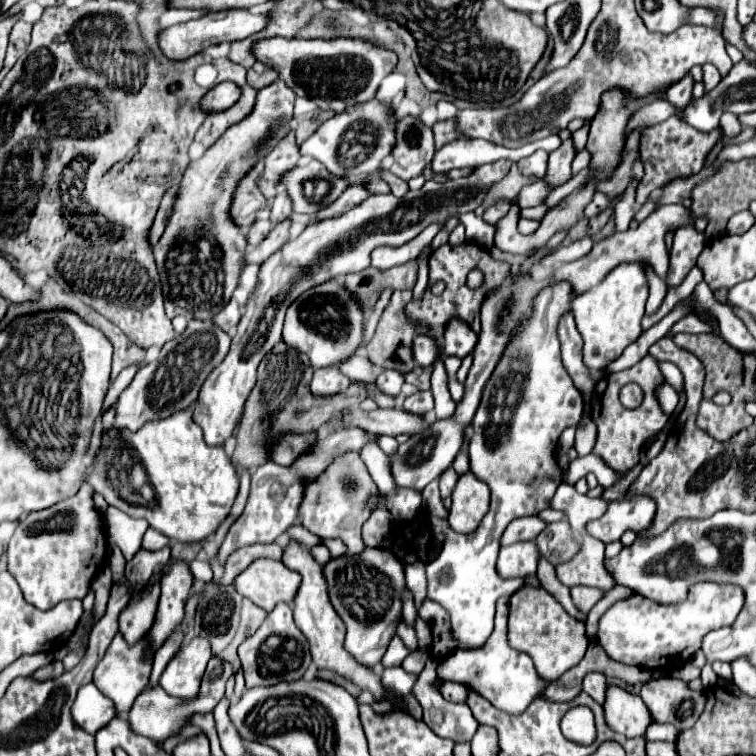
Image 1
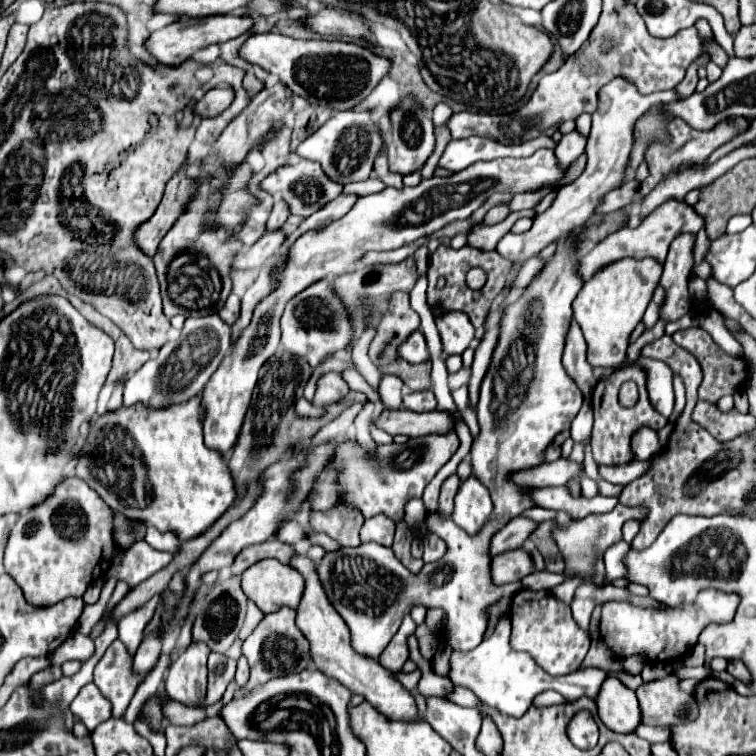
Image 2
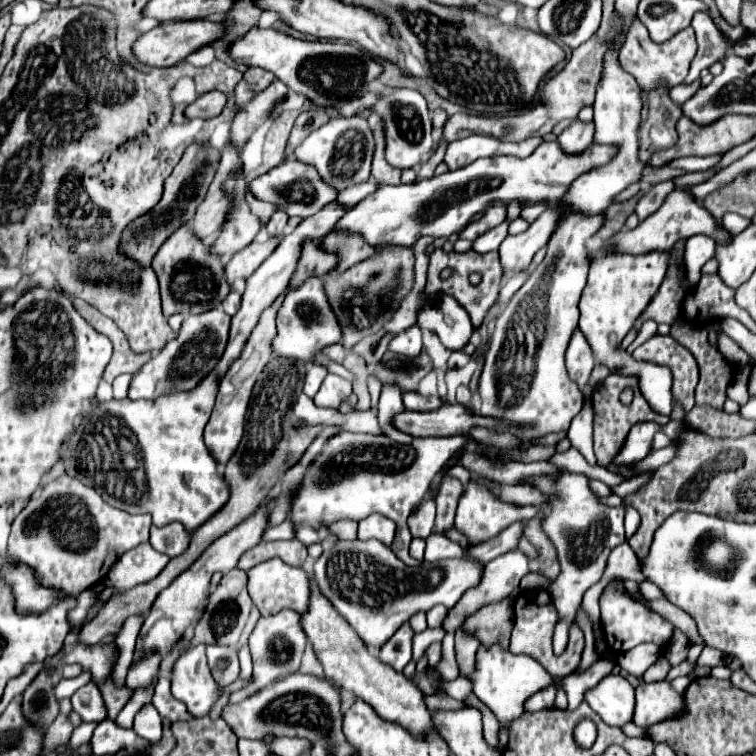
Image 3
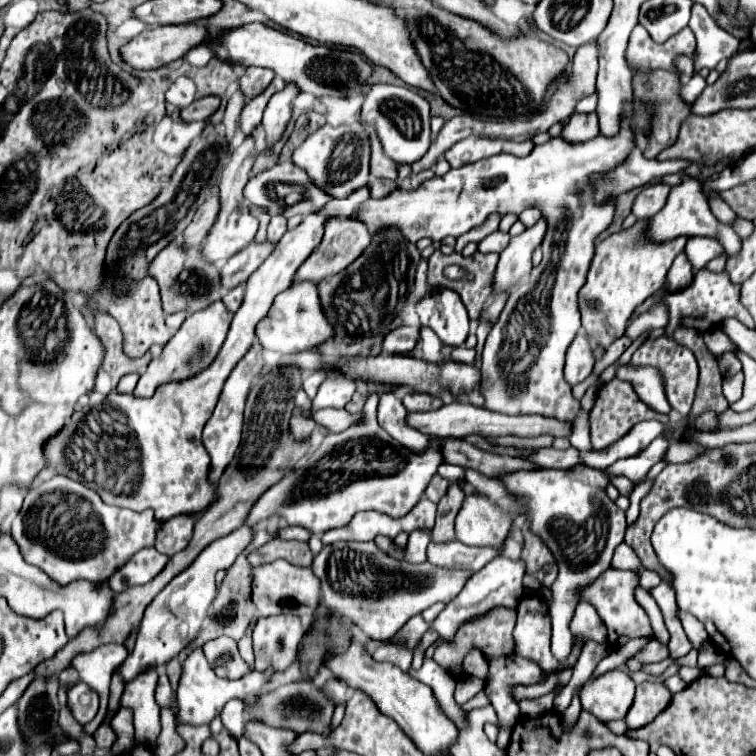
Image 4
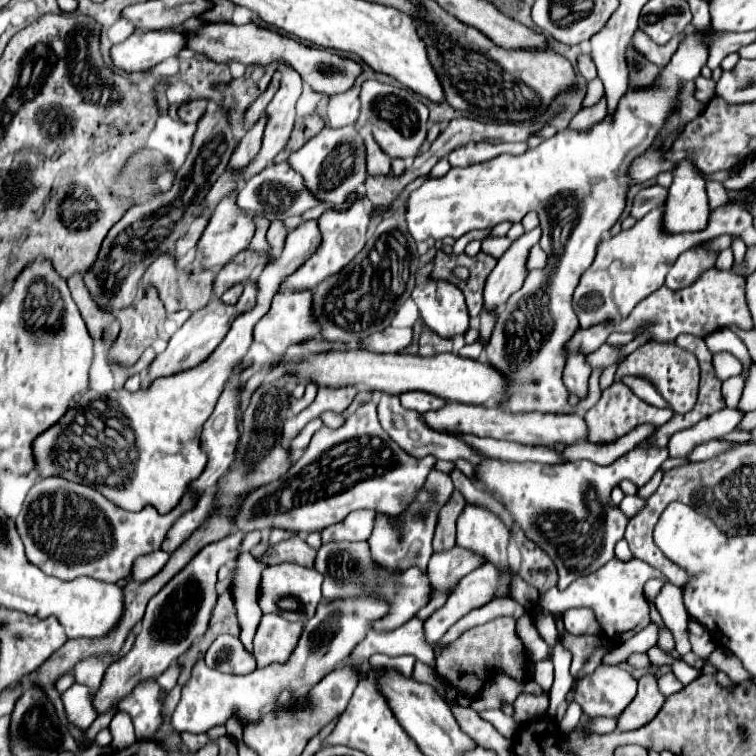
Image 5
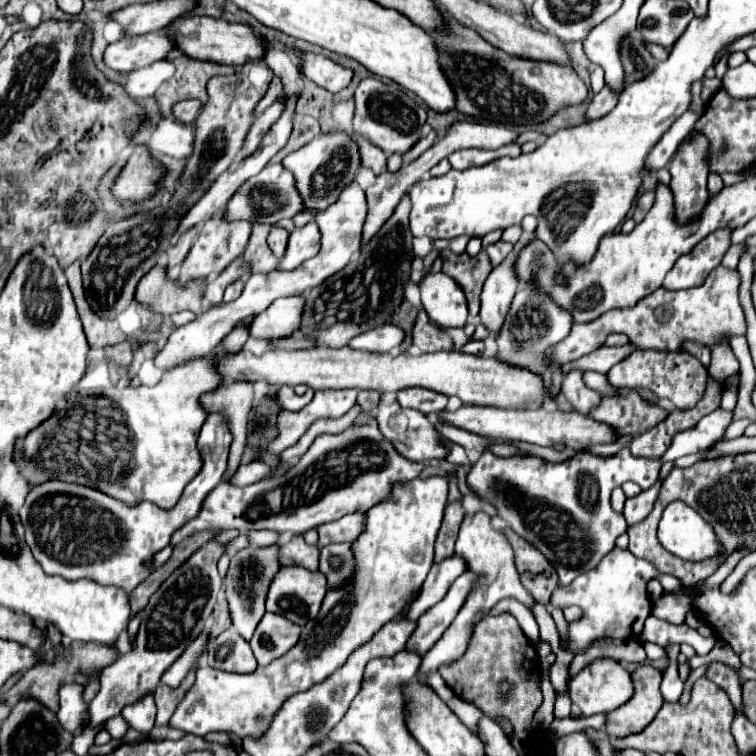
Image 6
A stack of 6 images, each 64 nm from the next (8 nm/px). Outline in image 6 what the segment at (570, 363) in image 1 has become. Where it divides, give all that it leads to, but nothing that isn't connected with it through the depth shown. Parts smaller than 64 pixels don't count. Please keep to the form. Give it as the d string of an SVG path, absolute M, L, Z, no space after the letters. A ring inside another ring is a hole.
M582 370L568 372L562 382L562 392L578 414L588 414L602 402L602 396L582 382Z

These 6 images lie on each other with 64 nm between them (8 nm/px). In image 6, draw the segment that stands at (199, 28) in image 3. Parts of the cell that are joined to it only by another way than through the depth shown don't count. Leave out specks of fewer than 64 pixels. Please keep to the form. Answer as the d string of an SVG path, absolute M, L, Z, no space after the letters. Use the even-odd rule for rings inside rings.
M162 34L124 36L106 48L104 64L116 72L130 72L166 58L172 48L174 42Z

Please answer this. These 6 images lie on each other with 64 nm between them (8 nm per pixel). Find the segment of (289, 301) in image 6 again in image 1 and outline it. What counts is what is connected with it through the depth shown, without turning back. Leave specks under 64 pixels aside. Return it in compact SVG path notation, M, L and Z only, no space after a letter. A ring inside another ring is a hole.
M328 280L306 292L294 304L290 304L284 320L284 344L298 352L308 354L314 368L334 366L348 358L362 340L362 310L356 298L346 292L340 280Z

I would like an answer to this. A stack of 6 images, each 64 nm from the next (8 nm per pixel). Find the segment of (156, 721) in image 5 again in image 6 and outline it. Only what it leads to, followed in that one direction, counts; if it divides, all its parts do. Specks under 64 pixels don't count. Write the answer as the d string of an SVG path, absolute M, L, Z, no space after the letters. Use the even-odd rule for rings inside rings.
M152 694L144 696L140 702L126 706L122 710L122 718L130 724L130 728L148 734L154 726L154 716L156 716L156 706L154 706L154 698Z

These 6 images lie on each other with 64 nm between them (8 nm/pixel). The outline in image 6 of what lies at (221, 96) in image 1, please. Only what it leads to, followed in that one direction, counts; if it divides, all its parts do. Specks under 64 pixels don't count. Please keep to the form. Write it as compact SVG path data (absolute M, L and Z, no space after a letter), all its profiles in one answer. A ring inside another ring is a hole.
M198 99L182 100L172 106L172 114L184 124L192 124L200 114L200 106Z

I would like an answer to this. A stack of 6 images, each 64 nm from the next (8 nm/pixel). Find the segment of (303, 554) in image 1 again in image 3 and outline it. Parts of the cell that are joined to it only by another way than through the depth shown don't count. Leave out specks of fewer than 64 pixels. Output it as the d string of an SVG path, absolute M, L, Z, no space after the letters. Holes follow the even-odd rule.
M312 580L310 608L302 616L302 626L306 636L314 644L316 656L322 662L326 676L330 676L334 684L338 684L340 688L352 690L358 698L368 702L384 720L390 720L400 724L402 728L408 728L412 736L418 736L424 740L426 736L438 732L434 728L432 712L424 702L426 694L418 688L418 684L406 678L402 672L380 662L374 654L370 654L370 648L366 648L362 640L358 640L358 634L354 632L354 628L350 628L350 624L346 624L346 620L334 610L334 606L318 592L318 586L314 584L314 580Z

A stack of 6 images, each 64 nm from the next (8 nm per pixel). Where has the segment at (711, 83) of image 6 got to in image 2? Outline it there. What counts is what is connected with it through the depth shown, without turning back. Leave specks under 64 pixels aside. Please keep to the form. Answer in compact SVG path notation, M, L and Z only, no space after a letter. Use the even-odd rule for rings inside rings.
M616 76L614 80L610 80L610 84L606 84L600 94L598 94L598 110L592 114L592 130L588 136L588 144L586 144L586 156L588 156L588 164L584 168L584 172L570 184L566 184L554 204L538 214L534 218L534 224L528 232L524 234L512 234L508 232L500 242L498 242L498 254L504 256L506 260L510 260L512 264L524 264L526 260L534 258L542 248L546 248L548 244L552 244L554 240L560 240L564 234L568 234L570 230L584 226L586 220L590 216L594 216L596 208L600 206L602 198L620 188L624 184L624 172L626 172L626 164L630 160L630 152L632 152L632 144L634 144L634 124L636 120L654 104L664 102L678 102L680 96L676 90L666 90L666 92L654 92L648 96L642 96L638 92L638 88L634 88L634 84L630 84L624 76Z

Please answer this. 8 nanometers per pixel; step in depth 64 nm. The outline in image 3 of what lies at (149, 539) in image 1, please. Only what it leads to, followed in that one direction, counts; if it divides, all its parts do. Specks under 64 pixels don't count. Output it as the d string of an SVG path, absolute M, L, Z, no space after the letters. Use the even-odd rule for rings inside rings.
M166 524L166 528L154 528L150 530L150 544L154 550L168 554L170 558L182 554L182 550L188 548L190 544L190 532L182 528L182 524Z

